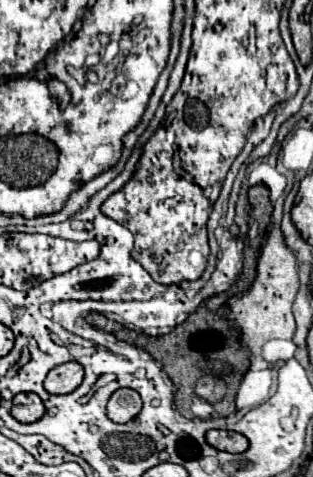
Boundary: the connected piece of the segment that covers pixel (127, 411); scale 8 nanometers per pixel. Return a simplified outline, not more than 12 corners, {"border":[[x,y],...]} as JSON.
{"border":[[120,388],[106,406],[108,418],[120,424],[142,408],[140,394]]}

